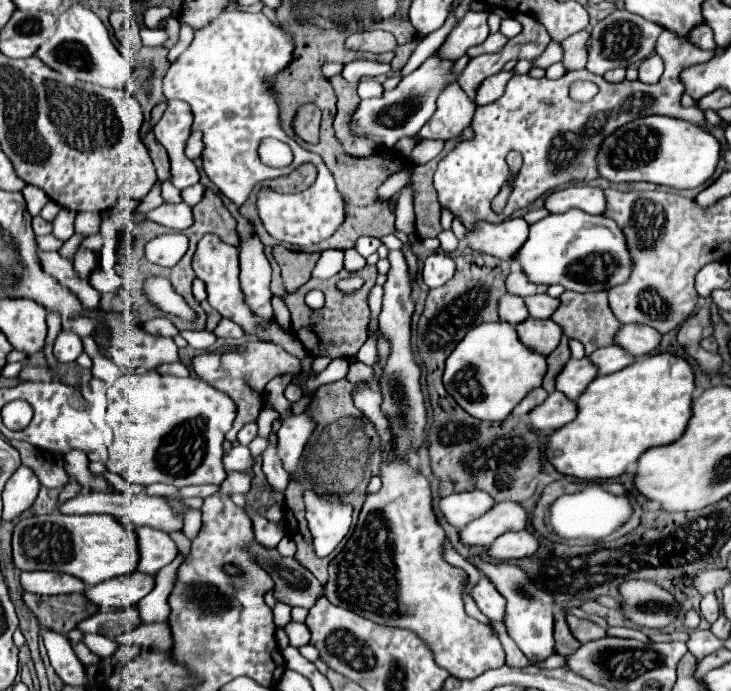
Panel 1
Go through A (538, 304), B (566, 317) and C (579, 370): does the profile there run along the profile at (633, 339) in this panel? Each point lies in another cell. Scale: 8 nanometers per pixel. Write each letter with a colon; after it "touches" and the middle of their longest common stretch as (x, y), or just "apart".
A: apart
B: touches (617, 333)
C: apart

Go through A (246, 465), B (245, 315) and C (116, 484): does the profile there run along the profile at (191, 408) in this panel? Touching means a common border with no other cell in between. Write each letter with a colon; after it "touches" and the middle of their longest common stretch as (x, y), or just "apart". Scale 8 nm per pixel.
A: touches (223, 463)
B: apart
C: touches (125, 478)

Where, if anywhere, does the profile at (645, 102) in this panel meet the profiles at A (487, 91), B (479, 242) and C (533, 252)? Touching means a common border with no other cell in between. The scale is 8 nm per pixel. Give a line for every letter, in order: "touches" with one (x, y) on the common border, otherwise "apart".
A: touches (501, 95)
B: touches (488, 222)
C: apart

